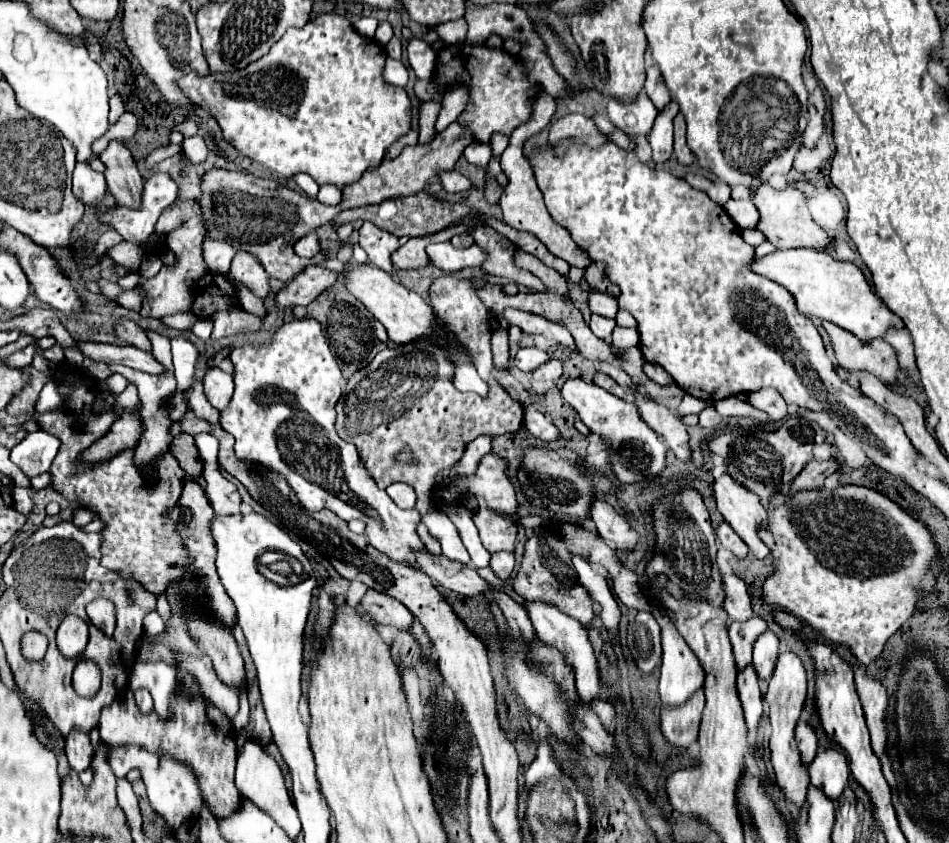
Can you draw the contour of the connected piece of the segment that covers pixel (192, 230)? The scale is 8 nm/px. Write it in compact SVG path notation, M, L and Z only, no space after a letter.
M192 218L180 229L168 233L168 247L174 251L176 263L172 267L164 265L158 275L154 277L140 277L138 287L142 289L142 317L164 317L164 315L172 315L172 313L186 313L190 311L190 299L192 293L186 285L188 279L198 279L206 273L208 267L202 259L202 243L206 239L208 229L196 218Z

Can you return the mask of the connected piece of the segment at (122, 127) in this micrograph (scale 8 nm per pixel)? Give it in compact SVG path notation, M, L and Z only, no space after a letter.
M124 113L118 123L115 123L110 126L108 133L105 134L105 138L116 139L116 141L126 141L130 139L138 129L138 121L132 113Z

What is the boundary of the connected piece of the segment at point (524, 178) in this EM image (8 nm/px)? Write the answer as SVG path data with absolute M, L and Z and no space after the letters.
M548 93L538 95L538 99L536 99L536 103L534 103L534 115L532 115L532 119L530 119L528 123L517 127L512 132L512 135L510 135L510 143L508 143L506 151L502 153L502 157L500 157L500 167L502 167L502 171L504 171L506 177L508 177L508 187L504 189L504 195L502 195L502 199L500 199L500 207L502 207L504 215L506 215L506 223L508 223L510 227L514 227L514 229L524 229L524 231L528 231L528 233L534 233L534 235L548 247L548 251L550 251L552 255L564 259L564 261L566 261L568 265L572 265L572 267L582 267L582 269L586 269L586 267L592 263L590 257L574 243L574 239L570 237L570 233L568 233L564 227L560 227L560 225L550 217L550 213L548 213L548 209L546 209L546 205L544 205L544 201L542 201L542 193L540 193L540 189L538 189L538 185L536 185L534 171L532 171L530 163L526 161L526 157L522 159L524 143L526 143L530 137L538 135L542 129L548 127L548 123L552 121L554 111L556 111L556 101L554 101L554 97L548 95Z

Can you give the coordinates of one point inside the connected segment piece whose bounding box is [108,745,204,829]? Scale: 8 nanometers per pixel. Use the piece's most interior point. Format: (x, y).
(173, 792)

